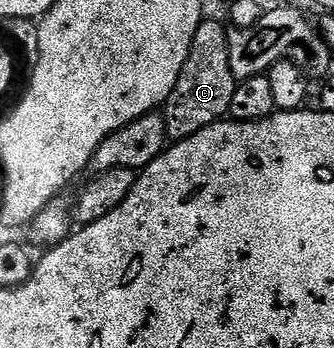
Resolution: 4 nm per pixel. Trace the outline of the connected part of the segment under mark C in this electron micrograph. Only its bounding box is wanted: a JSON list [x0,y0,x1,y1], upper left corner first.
[160,19,238,141]

